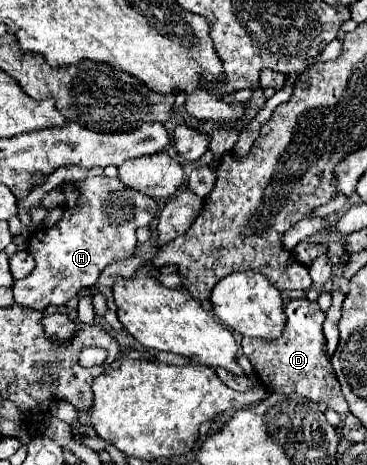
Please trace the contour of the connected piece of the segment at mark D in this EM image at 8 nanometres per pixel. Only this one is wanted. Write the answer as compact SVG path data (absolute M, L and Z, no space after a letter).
M291 299L285 307L287 323L283 335L275 341L267 339L249 339L243 337L241 349L243 355L251 361L253 369L257 371L263 385L273 393L297 393L315 403L325 403L333 409L341 419L349 413L347 401L341 393L339 381L333 373L333 365L327 357L325 349L325 335L323 335L323 321L325 313L319 309L315 301L309 299Z

